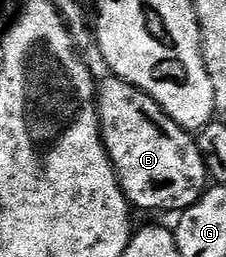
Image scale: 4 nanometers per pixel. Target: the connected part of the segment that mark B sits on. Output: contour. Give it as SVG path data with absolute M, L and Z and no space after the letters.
M101 78L98 83L96 108L100 114L100 136L104 138L104 148L120 178L120 188L129 204L140 211L173 211L179 213L194 205L203 197L210 186L208 167L200 152L199 142L193 132L180 127L145 91L139 91L125 79Z

